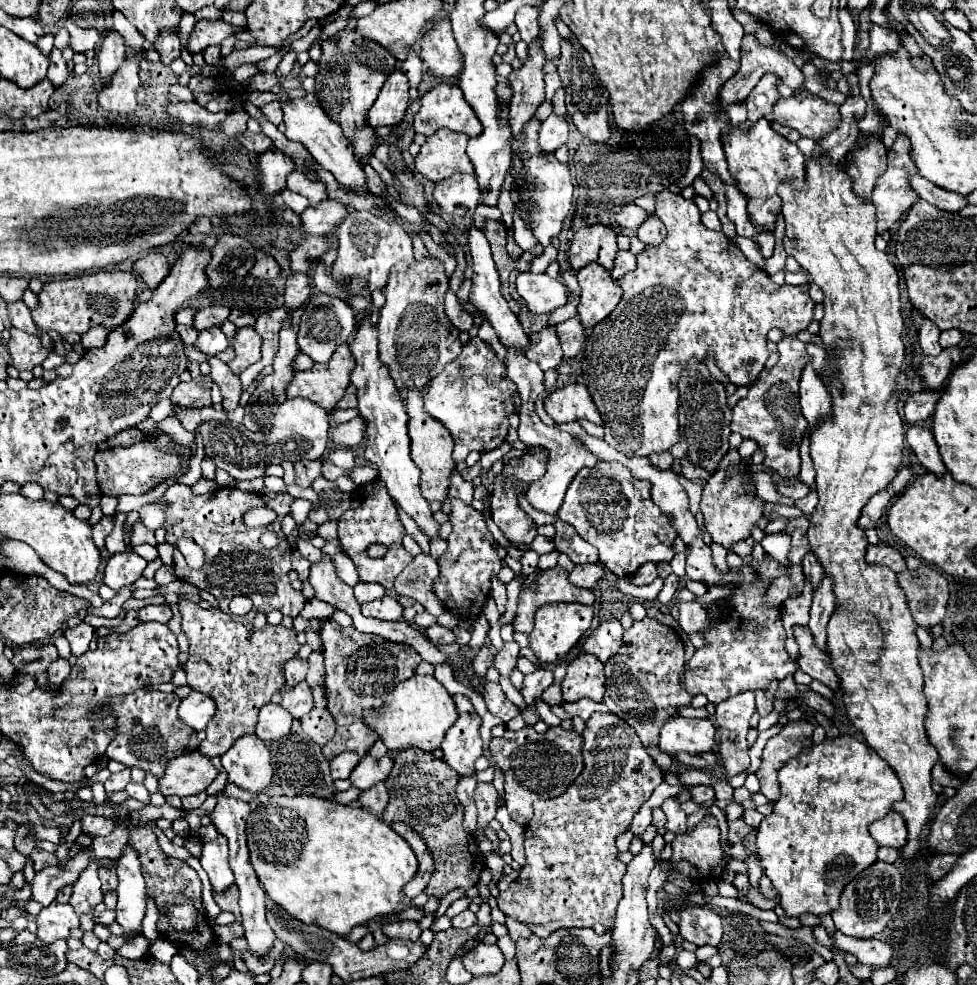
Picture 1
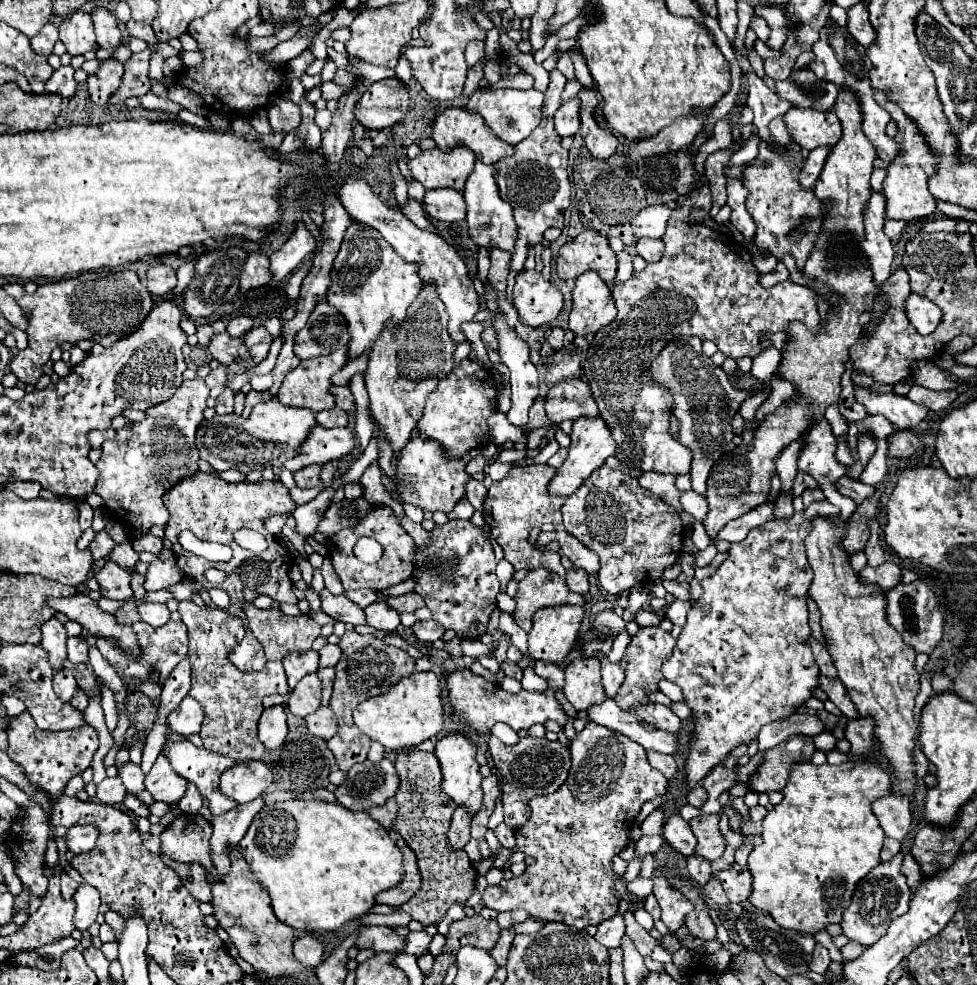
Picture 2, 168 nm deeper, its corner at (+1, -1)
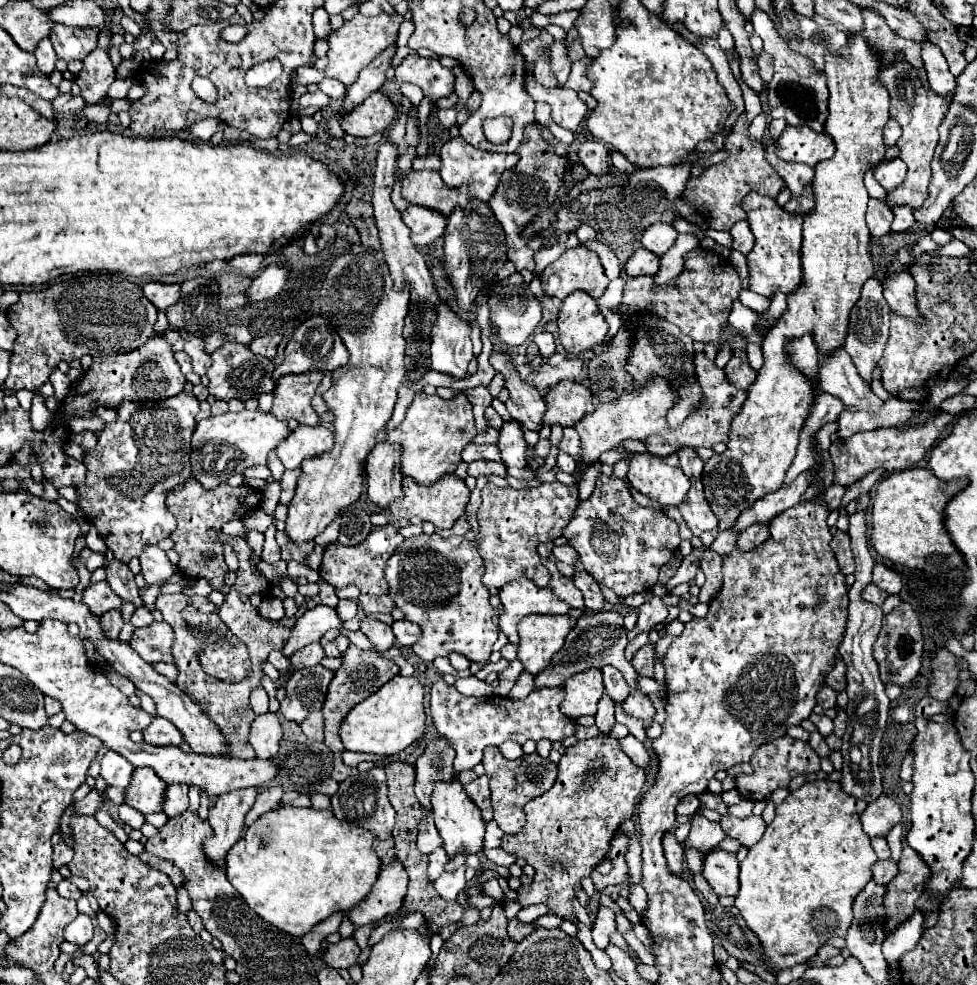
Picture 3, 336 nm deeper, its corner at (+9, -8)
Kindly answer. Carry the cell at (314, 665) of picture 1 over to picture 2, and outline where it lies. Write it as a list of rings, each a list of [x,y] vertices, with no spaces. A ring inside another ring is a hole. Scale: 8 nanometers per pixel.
[[[327,644],[319,650],[319,666],[335,666],[341,658],[341,650],[335,644]]]

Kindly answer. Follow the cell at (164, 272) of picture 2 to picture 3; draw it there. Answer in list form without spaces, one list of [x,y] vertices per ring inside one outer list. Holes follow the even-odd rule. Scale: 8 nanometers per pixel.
[[[145,283],[143,285],[143,293],[147,295],[147,299],[157,307],[157,309],[167,309],[173,303],[179,301],[181,297],[181,287],[179,285],[165,285],[165,283]]]

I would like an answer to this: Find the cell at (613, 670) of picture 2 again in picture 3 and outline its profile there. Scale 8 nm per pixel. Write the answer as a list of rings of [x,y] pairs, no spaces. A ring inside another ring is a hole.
[[[603,695],[603,699],[599,701],[599,711],[597,711],[595,719],[597,719],[595,725],[599,727],[601,735],[609,735],[609,731],[615,725],[615,705],[607,695]]]

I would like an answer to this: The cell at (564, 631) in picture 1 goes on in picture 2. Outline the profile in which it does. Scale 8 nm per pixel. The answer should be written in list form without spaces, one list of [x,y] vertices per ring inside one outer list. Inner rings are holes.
[[[581,606],[541,608],[533,616],[529,636],[529,656],[533,660],[561,664],[579,640],[585,610]]]

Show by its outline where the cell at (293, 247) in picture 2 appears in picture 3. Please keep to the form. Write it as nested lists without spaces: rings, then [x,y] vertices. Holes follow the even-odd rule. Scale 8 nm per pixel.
[[[265,267],[247,289],[247,303],[257,303],[263,299],[275,297],[287,281],[287,269],[283,267]]]

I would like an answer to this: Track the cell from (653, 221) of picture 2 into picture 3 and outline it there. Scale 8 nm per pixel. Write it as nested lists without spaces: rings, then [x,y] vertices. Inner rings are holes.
[[[653,223],[645,233],[643,233],[643,247],[653,251],[655,255],[665,255],[667,249],[675,243],[677,231],[669,223]]]

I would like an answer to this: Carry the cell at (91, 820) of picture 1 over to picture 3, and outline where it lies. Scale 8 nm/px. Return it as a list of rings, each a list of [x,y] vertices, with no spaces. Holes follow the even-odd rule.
[[[63,841],[53,845],[53,867],[55,869],[67,865],[71,859],[73,859],[73,849],[71,847],[67,847]]]

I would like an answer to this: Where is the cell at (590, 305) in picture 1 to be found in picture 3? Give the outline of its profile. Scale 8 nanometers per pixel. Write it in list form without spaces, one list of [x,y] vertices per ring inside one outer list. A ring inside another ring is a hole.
[[[571,293],[563,299],[563,307],[559,311],[559,341],[567,353],[579,355],[595,345],[601,345],[609,325],[597,307],[593,297],[587,293]]]

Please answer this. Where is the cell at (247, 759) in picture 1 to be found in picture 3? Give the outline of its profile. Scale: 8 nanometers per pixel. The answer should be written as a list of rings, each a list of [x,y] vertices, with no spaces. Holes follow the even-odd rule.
[[[255,787],[229,791],[217,797],[213,809],[209,809],[209,825],[213,827],[213,835],[205,839],[203,853],[207,861],[215,867],[225,865],[227,851],[243,837],[245,833],[245,815],[253,807],[257,797]]]

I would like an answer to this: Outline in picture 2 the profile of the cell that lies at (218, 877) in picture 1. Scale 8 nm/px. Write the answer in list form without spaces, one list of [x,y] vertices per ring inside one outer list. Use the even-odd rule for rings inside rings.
[[[255,798],[247,804],[239,804],[235,810],[229,810],[227,814],[213,818],[213,836],[209,840],[209,854],[213,860],[213,866],[219,874],[229,874],[231,870],[231,858],[229,852],[241,842],[245,836],[253,816],[263,808],[263,800]]]

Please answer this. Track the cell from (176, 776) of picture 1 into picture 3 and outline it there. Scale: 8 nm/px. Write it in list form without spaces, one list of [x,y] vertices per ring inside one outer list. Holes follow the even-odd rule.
[[[139,767],[131,775],[131,783],[125,789],[125,803],[143,815],[161,811],[163,803],[163,789],[167,783],[157,777],[155,771],[149,767]]]

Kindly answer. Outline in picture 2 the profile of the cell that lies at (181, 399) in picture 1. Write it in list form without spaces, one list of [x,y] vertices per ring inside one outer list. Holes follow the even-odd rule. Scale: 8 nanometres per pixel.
[[[185,380],[167,402],[149,408],[143,422],[133,422],[119,430],[115,440],[103,442],[103,452],[97,462],[99,479],[95,494],[105,500],[105,508],[115,514],[121,524],[135,528],[131,536],[145,534],[151,524],[163,526],[167,522],[167,508],[161,496],[179,480],[197,472],[199,450],[193,442],[195,430],[203,422],[207,398],[209,388],[205,380]],[[185,384],[191,384],[191,394],[185,390]]]

